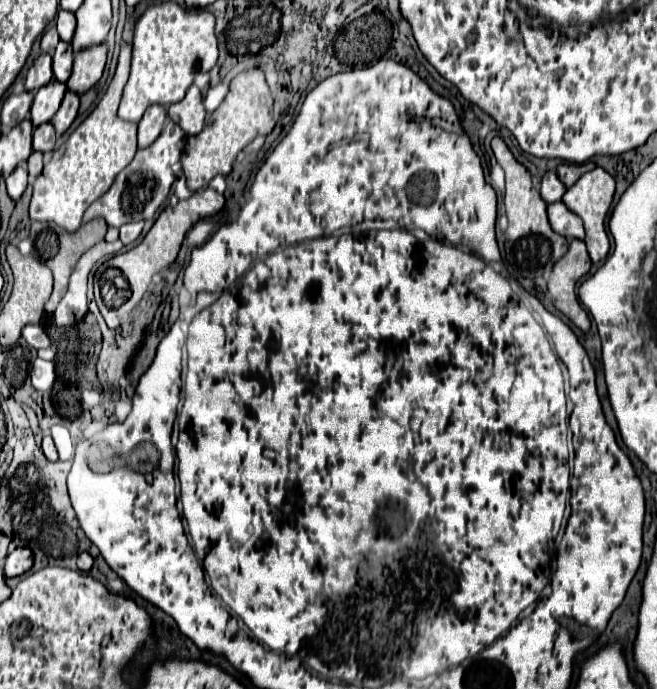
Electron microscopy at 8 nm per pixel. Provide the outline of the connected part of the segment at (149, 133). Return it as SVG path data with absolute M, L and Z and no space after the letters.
M150 106L142 120L138 122L138 148L148 148L162 132L166 122L166 108L164 106Z

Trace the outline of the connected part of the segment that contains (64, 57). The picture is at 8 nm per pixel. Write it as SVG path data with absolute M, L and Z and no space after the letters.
M60 42L54 52L54 78L58 82L68 82L72 64L74 64L74 50L70 48L70 42Z

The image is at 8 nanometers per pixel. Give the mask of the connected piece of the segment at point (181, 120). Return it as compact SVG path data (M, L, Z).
M192 84L192 88L186 92L186 96L184 96L182 102L170 104L168 116L170 116L188 136L200 134L202 128L204 128L204 116L206 116L206 110L204 110L204 106L202 106L200 90Z

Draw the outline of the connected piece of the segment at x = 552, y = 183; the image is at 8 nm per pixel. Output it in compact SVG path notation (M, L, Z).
M546 172L542 178L542 188L540 188L542 198L552 204L552 202L560 202L562 196L566 194L566 186L562 184L562 180L558 178L556 172Z

